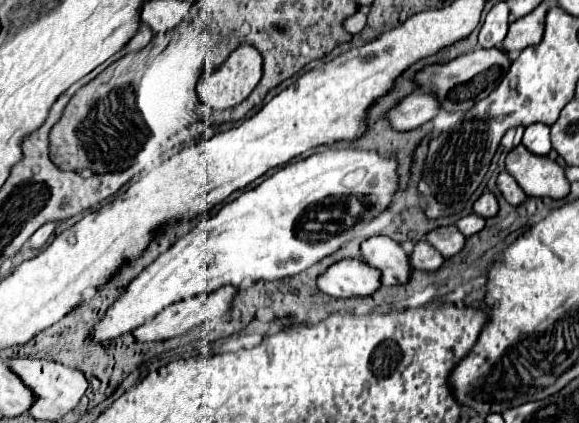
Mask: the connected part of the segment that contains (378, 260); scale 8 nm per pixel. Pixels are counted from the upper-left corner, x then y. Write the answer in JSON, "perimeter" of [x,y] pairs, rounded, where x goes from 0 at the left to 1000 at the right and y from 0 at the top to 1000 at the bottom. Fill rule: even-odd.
{"perimeter":[[[642,558],[622,577],[625,615],[636,629],[656,638],[656,662],[663,676],[698,671],[708,652],[705,600],[691,586],[687,572],[670,558]]]}

